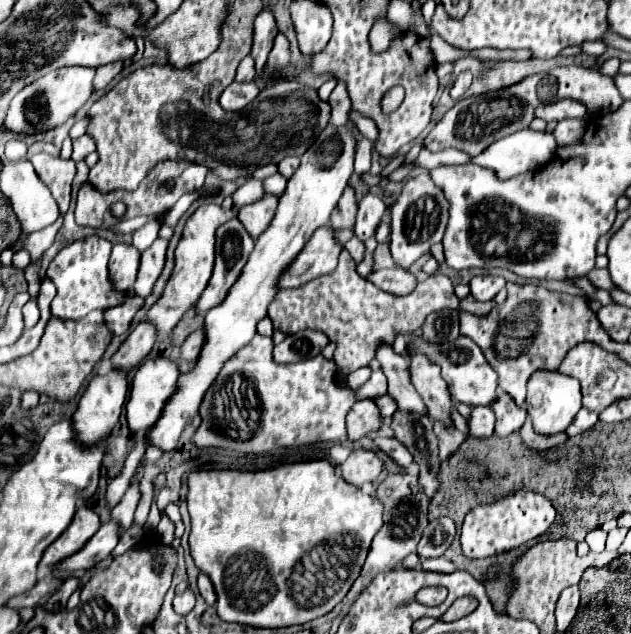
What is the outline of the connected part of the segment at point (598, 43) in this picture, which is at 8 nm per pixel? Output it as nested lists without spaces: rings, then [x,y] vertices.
[[[601,40],[586,41],[582,44],[582,50],[588,55],[601,56],[606,50],[606,45]]]

